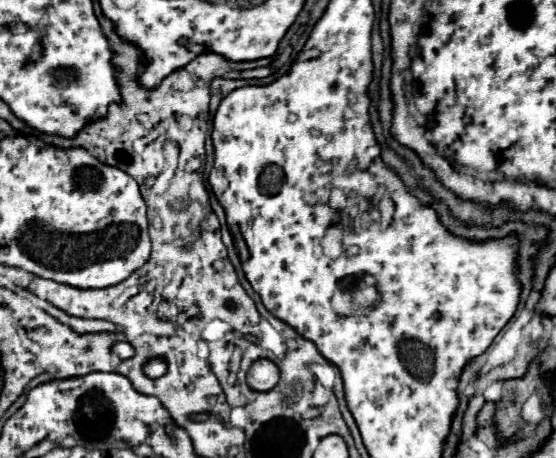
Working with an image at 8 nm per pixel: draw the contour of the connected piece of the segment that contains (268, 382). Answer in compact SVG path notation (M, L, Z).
M256 360L248 370L248 386L256 392L268 392L278 384L280 372L272 360Z

